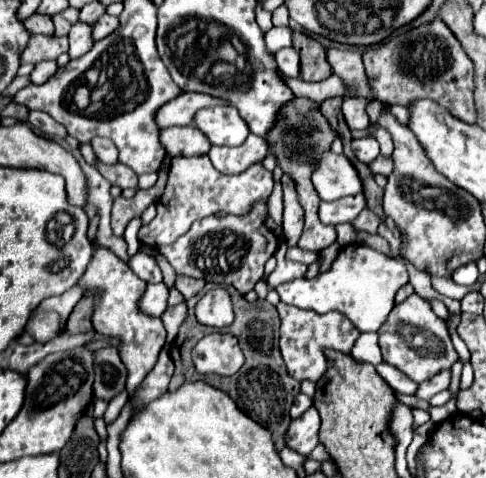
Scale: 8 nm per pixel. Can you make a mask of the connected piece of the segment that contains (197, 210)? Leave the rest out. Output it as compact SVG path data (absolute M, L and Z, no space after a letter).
M175 156L171 160L167 188L157 202L157 216L147 226L141 226L139 242L151 248L173 244L179 236L183 236L191 228L195 220L201 220L215 212L245 216L253 210L253 204L267 200L271 192L273 192L271 172L267 172L261 164L253 164L241 174L227 176L213 168L209 156L193 156L193 158Z

